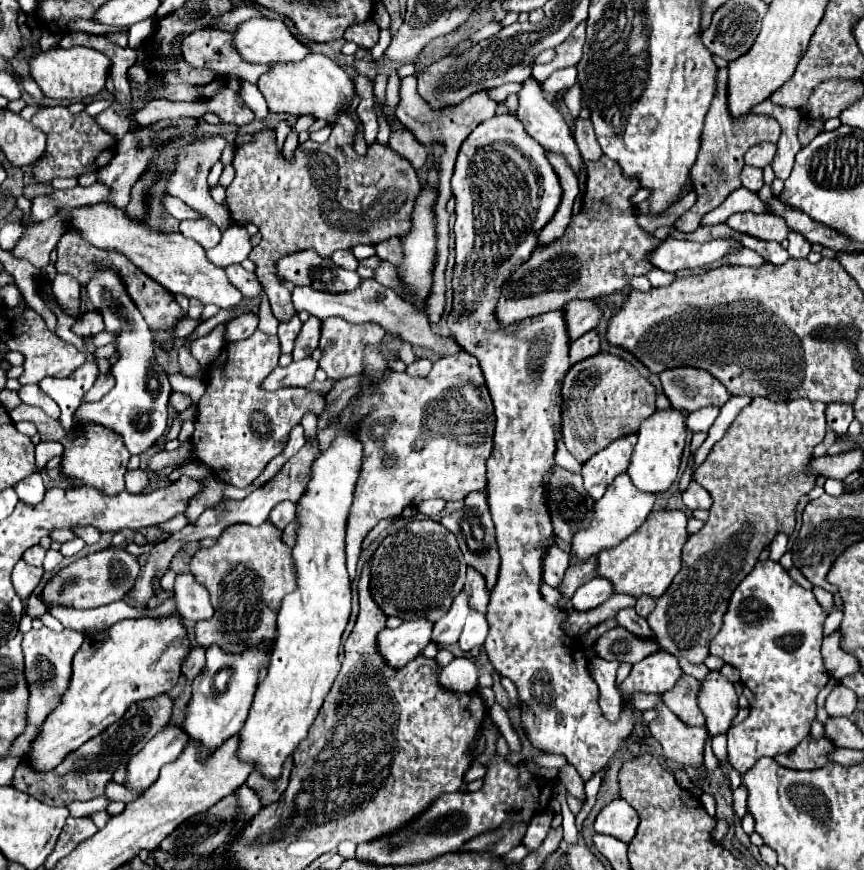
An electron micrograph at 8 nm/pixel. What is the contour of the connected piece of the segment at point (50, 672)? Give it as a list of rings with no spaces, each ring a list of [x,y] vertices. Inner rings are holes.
[[[42,627],[38,631],[32,629],[24,635],[22,649],[26,659],[26,679],[28,679],[32,697],[28,703],[28,727],[24,735],[20,735],[20,739],[16,739],[16,743],[12,745],[12,755],[24,755],[30,749],[40,725],[44,723],[48,713],[56,707],[56,703],[60,703],[60,697],[68,689],[68,679],[72,675],[72,657],[82,647],[84,637],[86,637],[84,633],[74,629],[62,629],[60,633],[56,633],[48,627]]]

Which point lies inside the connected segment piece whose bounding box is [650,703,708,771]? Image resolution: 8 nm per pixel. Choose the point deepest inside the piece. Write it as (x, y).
(682, 743)

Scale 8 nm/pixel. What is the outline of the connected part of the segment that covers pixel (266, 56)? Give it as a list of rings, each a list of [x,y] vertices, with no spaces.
[[[250,19],[232,37],[238,53],[252,63],[302,61],[310,53],[282,21],[274,19]]]

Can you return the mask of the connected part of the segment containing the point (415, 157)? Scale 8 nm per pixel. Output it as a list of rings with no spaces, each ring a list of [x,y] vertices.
[[[406,129],[404,131],[396,131],[394,135],[390,135],[390,147],[398,155],[406,157],[416,171],[422,167],[422,163],[426,163],[428,153],[426,153],[424,145],[420,145],[416,141],[416,137],[410,131],[406,131]]]

